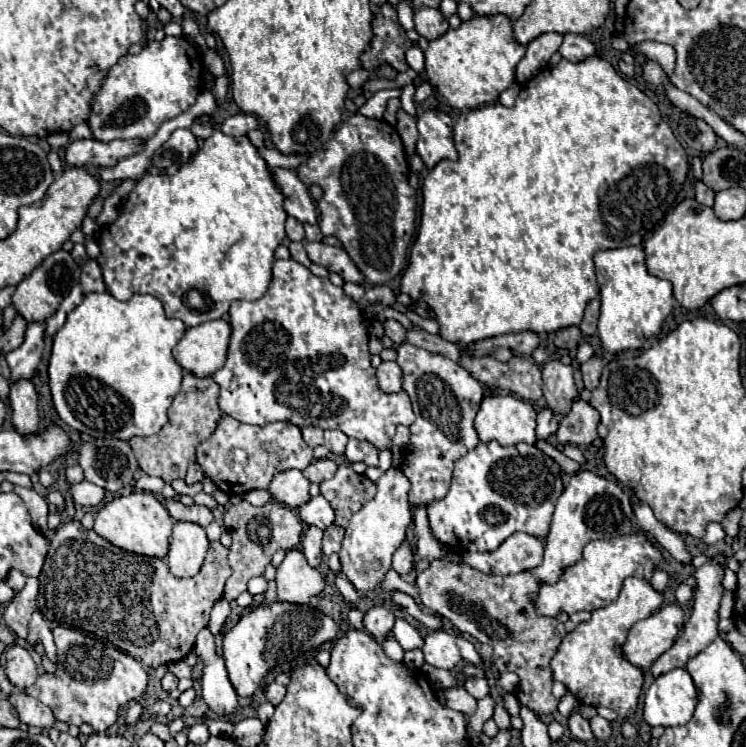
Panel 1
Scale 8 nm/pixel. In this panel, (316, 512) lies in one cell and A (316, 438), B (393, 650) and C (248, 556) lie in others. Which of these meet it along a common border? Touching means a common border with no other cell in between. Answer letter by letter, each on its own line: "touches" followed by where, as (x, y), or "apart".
A: apart
B: apart
C: touches (298, 516)

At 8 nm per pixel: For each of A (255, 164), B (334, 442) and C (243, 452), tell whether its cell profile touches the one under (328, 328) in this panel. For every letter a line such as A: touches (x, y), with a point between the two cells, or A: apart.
A: touches (257, 298)
B: touches (338, 430)
C: touches (260, 424)

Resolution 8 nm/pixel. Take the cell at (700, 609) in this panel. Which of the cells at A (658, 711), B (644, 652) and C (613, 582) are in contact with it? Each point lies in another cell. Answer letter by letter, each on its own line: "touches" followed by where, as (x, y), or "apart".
A: touches (668, 671)
B: touches (671, 646)
C: apart

